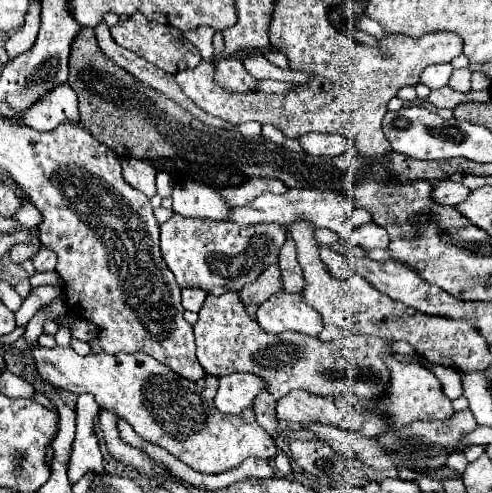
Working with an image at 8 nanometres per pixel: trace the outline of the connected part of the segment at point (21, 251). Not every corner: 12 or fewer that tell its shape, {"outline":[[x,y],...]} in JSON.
{"outline":[[40,240],[20,242],[10,248],[10,258],[22,264],[40,248]]}

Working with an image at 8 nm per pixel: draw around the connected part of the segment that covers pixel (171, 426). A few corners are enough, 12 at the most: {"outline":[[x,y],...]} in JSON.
{"outline":[[34,346],[46,382],[94,394],[198,472],[278,452],[252,406],[214,408],[142,352]]}

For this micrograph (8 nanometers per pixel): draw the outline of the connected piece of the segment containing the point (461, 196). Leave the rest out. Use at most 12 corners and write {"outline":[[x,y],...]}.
{"outline":[[440,180],[432,188],[432,200],[456,206],[470,190],[462,182]]}

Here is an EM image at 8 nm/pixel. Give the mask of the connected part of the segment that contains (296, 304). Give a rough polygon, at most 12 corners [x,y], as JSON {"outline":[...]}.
{"outline":[[274,294],[256,320],[270,334],[316,336],[322,316],[300,294]]}

